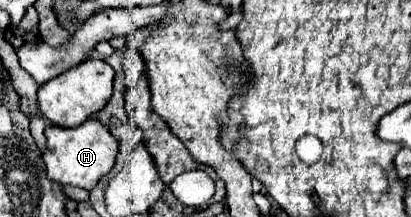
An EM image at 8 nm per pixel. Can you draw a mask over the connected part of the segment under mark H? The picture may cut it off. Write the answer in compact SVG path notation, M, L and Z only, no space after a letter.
M90 118L76 128L60 128L60 126L46 128L46 152L42 154L42 160L46 164L48 180L52 182L92 190L112 170L116 154L118 154L118 142L112 138L108 128L102 126L98 120Z

